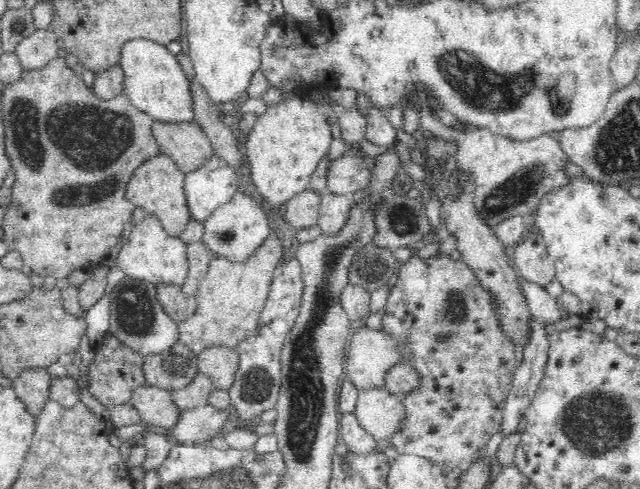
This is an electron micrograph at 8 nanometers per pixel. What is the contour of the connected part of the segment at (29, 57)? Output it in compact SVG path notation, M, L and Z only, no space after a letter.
M53 30L33 31L16 46L16 55L24 69L33 70L44 67L57 58L58 38Z

